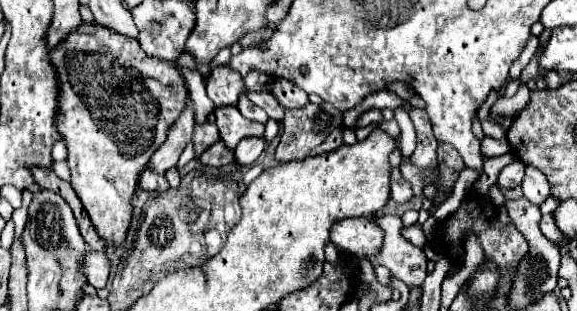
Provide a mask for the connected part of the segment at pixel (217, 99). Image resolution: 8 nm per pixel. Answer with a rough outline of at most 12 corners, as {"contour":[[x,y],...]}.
{"contour":[[218,66],[206,78],[208,98],[216,106],[236,104],[244,90],[240,74]]}

